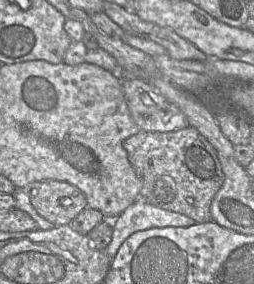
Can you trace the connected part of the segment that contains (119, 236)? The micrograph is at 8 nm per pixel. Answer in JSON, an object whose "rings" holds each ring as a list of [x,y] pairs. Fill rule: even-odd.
{"rings":[[[142,199],[136,200],[128,208],[126,208],[116,219],[105,219],[111,221],[112,237],[109,245],[104,249],[104,252],[112,259],[118,252],[122,243],[133,233],[147,230],[150,228],[164,227],[188,227],[196,222],[189,217],[172,211],[158,208],[152,204],[145,202]]]}

